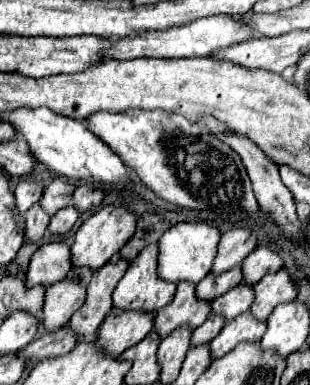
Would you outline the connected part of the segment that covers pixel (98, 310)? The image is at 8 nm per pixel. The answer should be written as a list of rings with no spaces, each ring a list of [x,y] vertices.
[[[110,260],[100,270],[96,270],[96,274],[92,274],[92,280],[86,288],[86,300],[70,318],[70,328],[80,338],[90,338],[96,334],[100,322],[112,308],[112,290],[126,270],[126,260]]]

